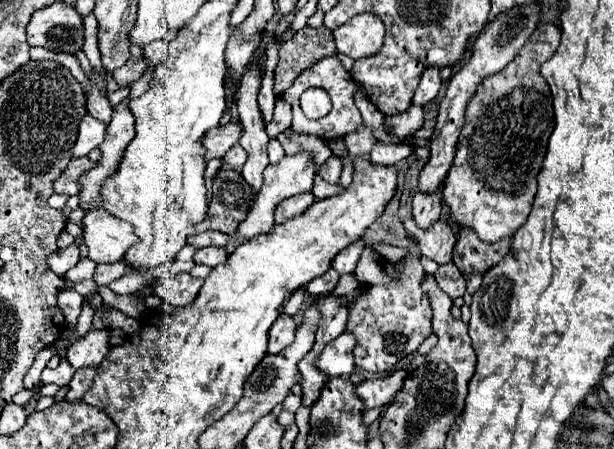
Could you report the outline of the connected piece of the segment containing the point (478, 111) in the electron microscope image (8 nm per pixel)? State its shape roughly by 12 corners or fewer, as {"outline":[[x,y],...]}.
{"outline":[[539,24],[465,112],[443,198],[495,244],[525,224],[555,128]]}

